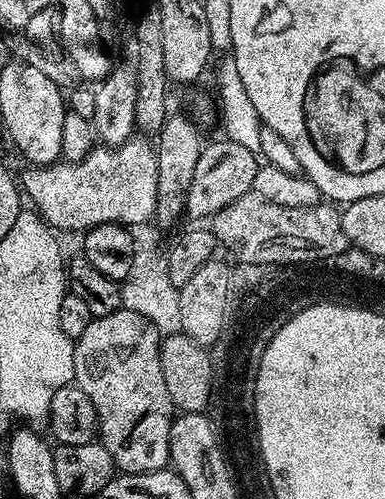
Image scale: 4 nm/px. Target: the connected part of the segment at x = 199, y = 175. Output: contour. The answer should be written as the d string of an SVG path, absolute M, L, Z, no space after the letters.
M228 139L213 141L202 148L199 163L195 163L195 171L191 175L191 187L185 196L184 216L212 218L235 199L247 195L255 183L255 175L259 168L259 157L256 152L248 150L240 143Z

